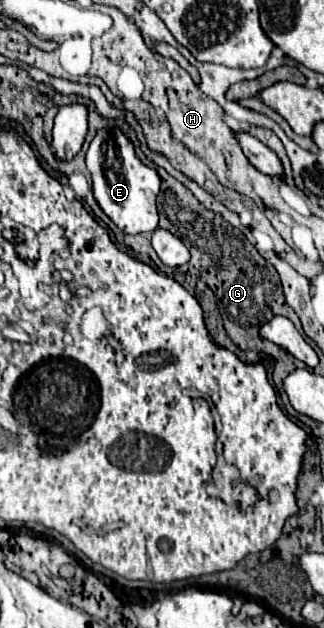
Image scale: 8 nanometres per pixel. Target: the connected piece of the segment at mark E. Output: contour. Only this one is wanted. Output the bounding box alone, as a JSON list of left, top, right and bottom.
[87,128,161,234]

